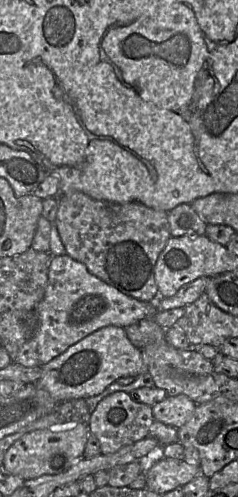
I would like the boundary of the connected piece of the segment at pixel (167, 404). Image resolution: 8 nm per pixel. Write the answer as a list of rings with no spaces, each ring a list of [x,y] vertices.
[[[184,394],[167,396],[152,406],[155,420],[179,429],[194,414],[197,404]]]

